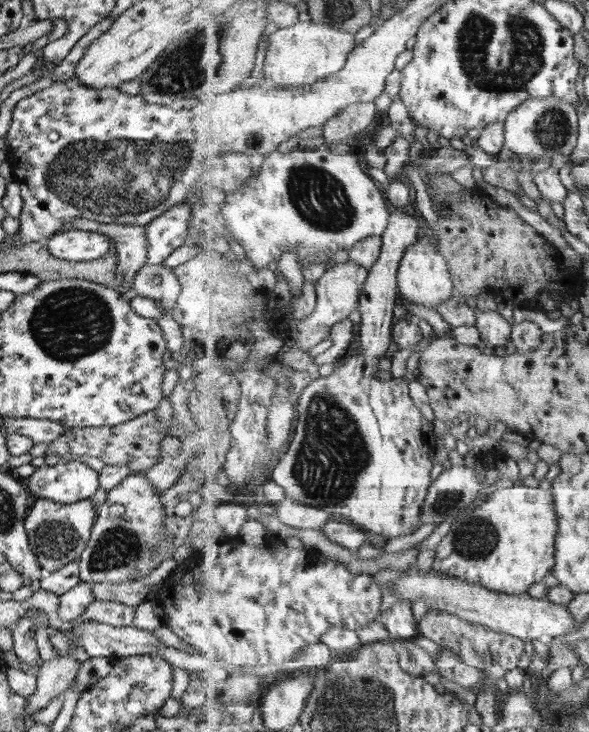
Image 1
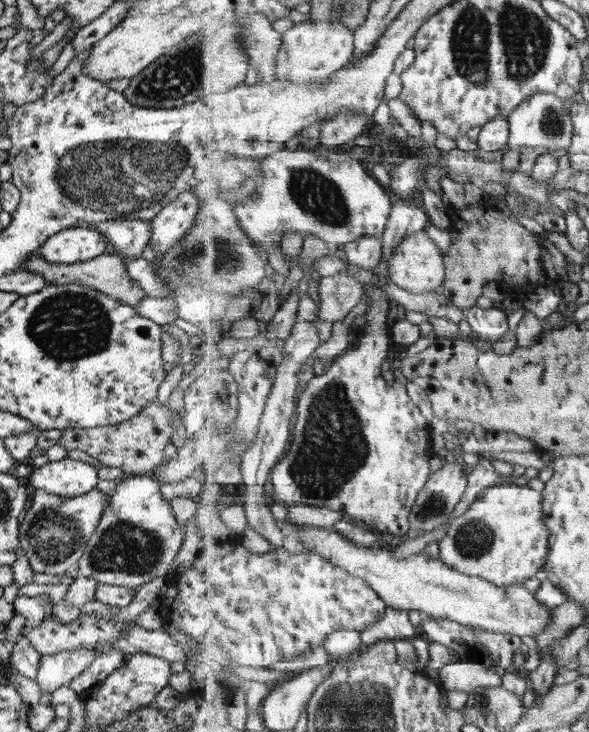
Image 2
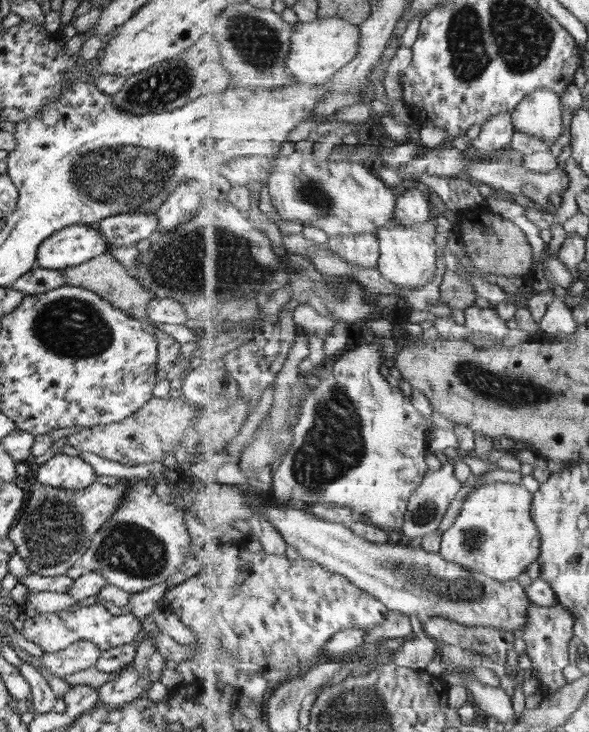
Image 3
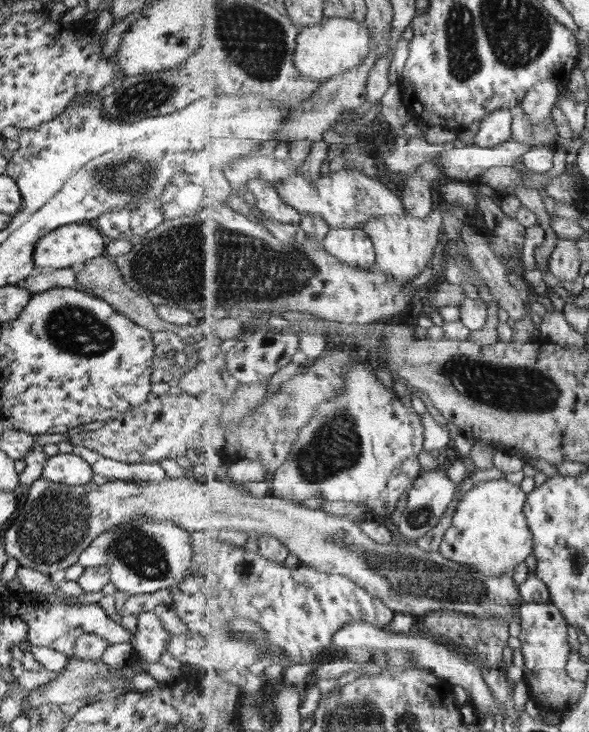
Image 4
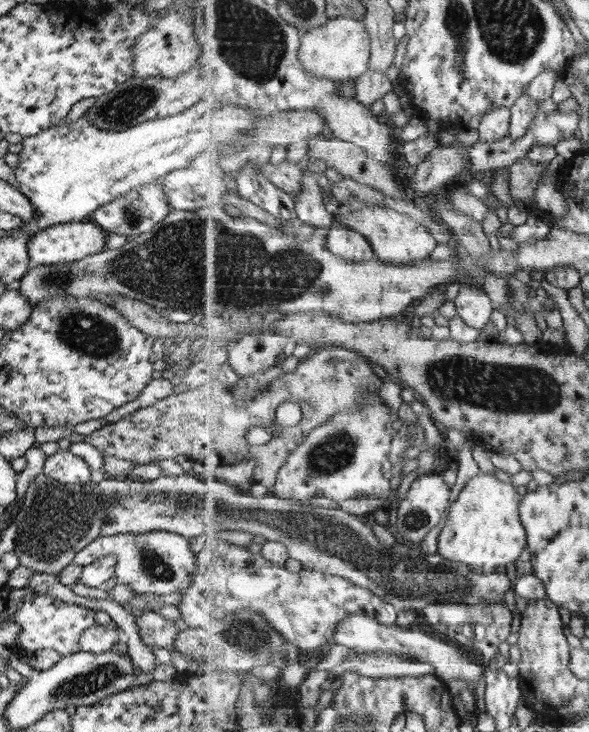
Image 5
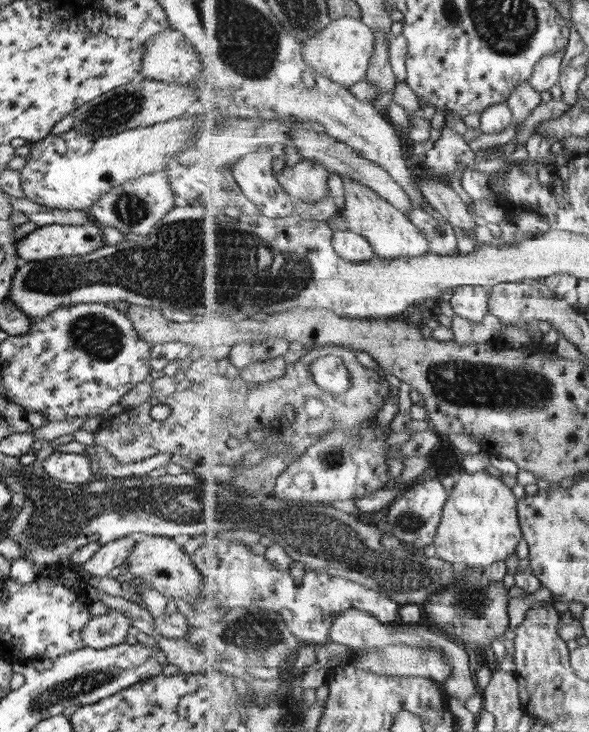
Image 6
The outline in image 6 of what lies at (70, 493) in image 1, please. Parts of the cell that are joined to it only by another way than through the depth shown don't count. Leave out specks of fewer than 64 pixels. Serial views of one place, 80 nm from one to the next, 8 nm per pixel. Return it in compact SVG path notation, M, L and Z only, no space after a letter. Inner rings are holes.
M54 451L41 464L42 469L54 479L67 484L81 484L94 479L85 455Z

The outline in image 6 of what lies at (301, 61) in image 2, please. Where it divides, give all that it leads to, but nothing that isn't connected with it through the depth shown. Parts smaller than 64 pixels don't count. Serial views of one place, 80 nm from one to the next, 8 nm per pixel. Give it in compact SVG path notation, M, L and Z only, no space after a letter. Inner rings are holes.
M353 17L332 21L325 30L304 43L305 62L308 62L309 66L315 68L318 73L322 73L347 89L357 82L367 80L373 52L376 52L374 30L362 19Z

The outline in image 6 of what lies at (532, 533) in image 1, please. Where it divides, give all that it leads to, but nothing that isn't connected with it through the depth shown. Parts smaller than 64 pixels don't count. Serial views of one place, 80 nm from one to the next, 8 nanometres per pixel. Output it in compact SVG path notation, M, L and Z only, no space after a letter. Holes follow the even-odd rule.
M438 437L438 439L440 440L440 444L438 445L436 449L434 449L430 453L427 461L429 462L429 464L433 464L433 470L435 470L435 472L441 472L441 474L431 479L437 479L439 480L439 482L441 482L445 476L449 475L452 477L453 487L452 487L449 498L447 498L447 504L443 506L443 514L441 514L441 524L439 524L439 528L437 528L437 534L435 534L435 540L433 540L433 547L435 548L435 556L440 558L444 562L448 562L451 564L454 564L454 563L463 564L467 568L477 567L479 570L483 570L485 572L490 573L491 569L493 568L494 565L497 564L497 562L501 562L501 561L504 562L504 560L507 560L509 556L515 555L515 550L517 550L517 544L519 544L519 540L524 539L522 526L520 523L520 518L518 517L518 500L519 499L517 499L517 496L515 496L515 494L513 494L513 490L509 488L509 486L507 486L505 482L502 482L501 477L492 476L491 474L488 474L484 470L477 471L476 473L465 472L465 470L462 467L463 454L452 445L449 439L445 439L442 437Z

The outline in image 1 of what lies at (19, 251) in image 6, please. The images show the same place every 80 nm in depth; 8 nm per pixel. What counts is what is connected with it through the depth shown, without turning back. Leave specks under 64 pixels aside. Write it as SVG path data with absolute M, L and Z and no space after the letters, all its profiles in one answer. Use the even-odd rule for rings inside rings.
M69 230L53 233L45 240L53 258L69 262L87 262L112 254L111 241L102 232Z

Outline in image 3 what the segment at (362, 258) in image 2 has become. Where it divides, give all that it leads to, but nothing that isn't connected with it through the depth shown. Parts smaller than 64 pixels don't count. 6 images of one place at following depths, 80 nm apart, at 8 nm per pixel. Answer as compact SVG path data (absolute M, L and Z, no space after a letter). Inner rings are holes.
M375 233L341 235L329 239L327 243L333 252L343 258L345 264L362 268L375 268L379 265L380 239Z

